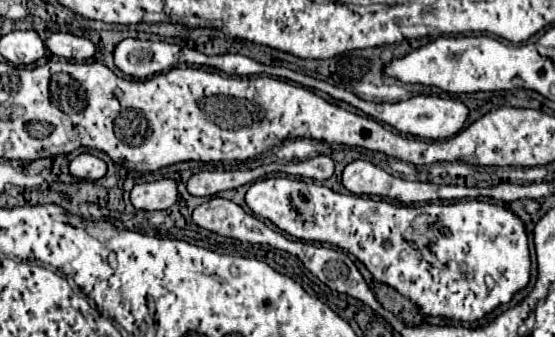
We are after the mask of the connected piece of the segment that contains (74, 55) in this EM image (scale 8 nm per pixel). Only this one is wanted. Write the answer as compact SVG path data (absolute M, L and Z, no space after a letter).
M55 32L47 40L47 48L61 58L83 62L89 60L95 54L95 44L89 38L81 38L75 34L65 34L65 32Z

